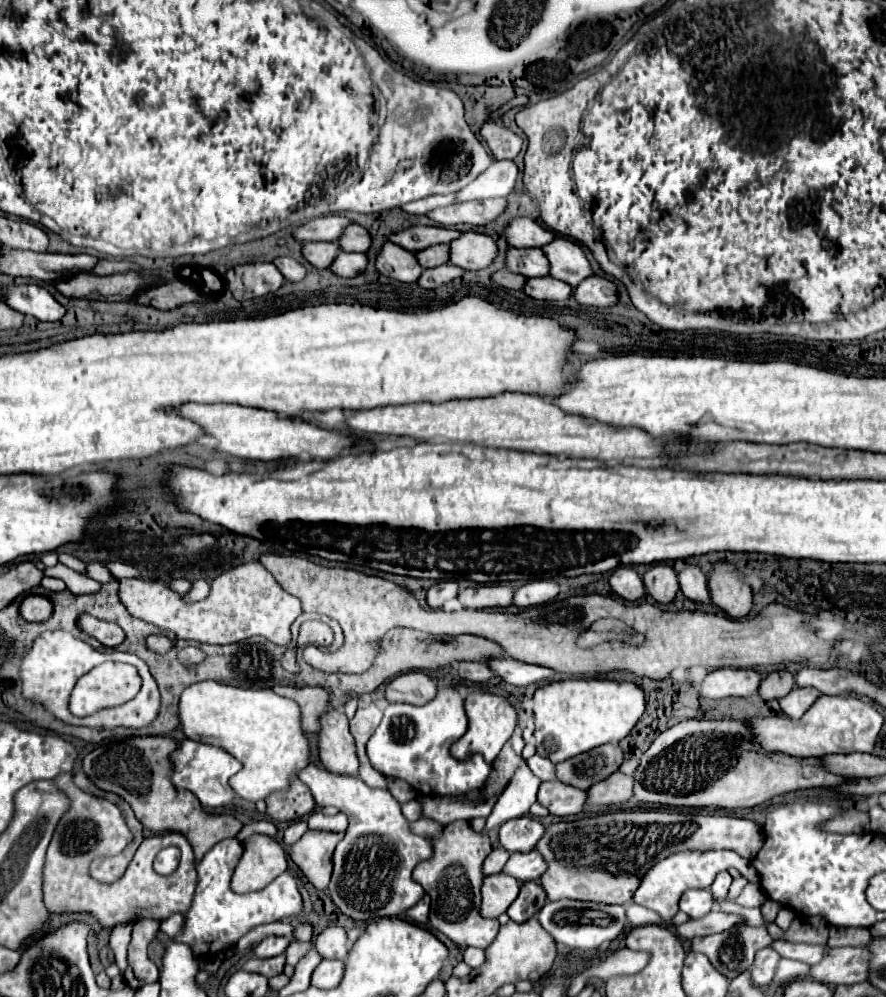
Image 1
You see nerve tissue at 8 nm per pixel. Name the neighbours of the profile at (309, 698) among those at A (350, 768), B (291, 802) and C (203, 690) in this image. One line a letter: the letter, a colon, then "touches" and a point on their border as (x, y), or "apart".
A: touches (320, 720)
B: apart
C: touches (296, 703)

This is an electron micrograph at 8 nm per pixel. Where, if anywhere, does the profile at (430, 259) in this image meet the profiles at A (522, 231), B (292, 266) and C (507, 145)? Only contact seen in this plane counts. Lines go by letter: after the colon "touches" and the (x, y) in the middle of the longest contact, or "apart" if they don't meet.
A: apart
B: apart
C: apart

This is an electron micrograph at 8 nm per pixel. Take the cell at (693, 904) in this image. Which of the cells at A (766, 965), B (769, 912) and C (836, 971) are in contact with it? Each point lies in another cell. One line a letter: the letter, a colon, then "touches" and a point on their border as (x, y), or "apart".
A: apart
B: apart
C: apart

